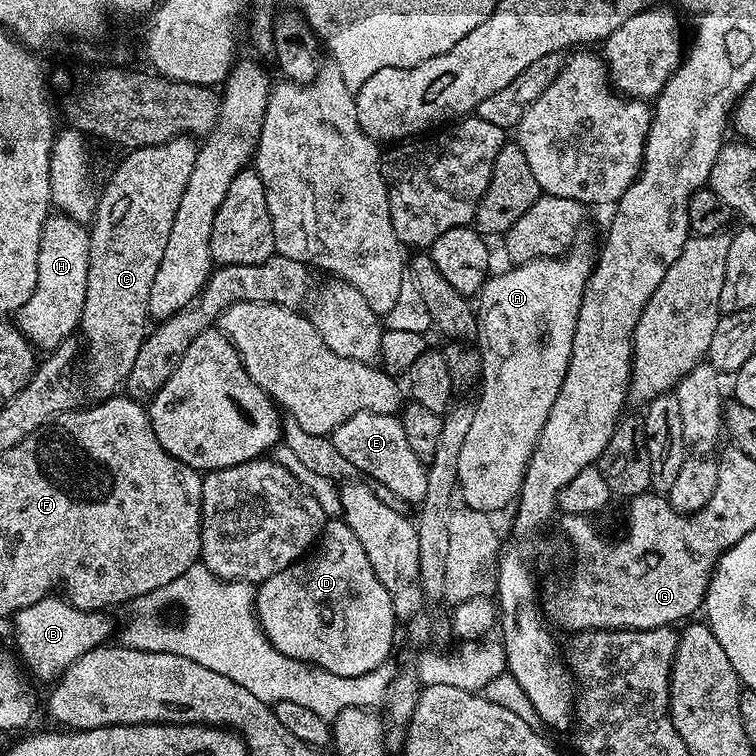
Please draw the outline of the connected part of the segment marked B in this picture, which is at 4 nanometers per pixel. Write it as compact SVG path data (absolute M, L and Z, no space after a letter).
M49 594L44 599L26 606L11 617L10 623L16 631L15 651L23 667L37 680L55 682L75 660L91 648L99 648L112 632L112 624L100 610L84 611L69 604L67 599Z

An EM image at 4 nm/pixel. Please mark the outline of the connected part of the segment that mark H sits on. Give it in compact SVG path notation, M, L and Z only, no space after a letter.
M63 214L49 215L40 235L38 282L34 294L30 294L30 302L23 304L18 313L20 333L29 344L37 349L56 350L71 332L79 329L82 306L86 302L89 262L89 229L81 221Z

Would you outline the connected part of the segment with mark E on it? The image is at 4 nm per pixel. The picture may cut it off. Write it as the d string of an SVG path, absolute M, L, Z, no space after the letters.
M359 412L344 420L342 426L335 428L330 437L336 445L345 446L344 456L356 470L373 476L380 484L385 484L396 496L404 500L419 502L426 494L426 464L418 458L410 442L403 419L395 415L383 416L373 412Z

